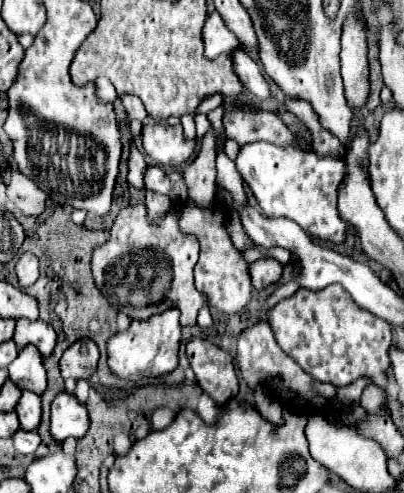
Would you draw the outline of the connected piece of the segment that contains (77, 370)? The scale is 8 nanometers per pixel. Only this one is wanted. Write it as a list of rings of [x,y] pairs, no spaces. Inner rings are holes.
[[[77,340],[67,348],[67,352],[61,356],[61,376],[67,378],[85,378],[89,380],[91,374],[97,370],[99,360],[99,348],[93,340]]]

